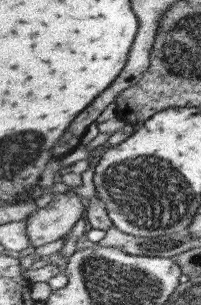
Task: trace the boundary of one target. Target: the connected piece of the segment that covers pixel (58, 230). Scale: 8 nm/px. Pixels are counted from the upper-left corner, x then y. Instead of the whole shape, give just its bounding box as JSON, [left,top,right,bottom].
[26,188,84,251]

